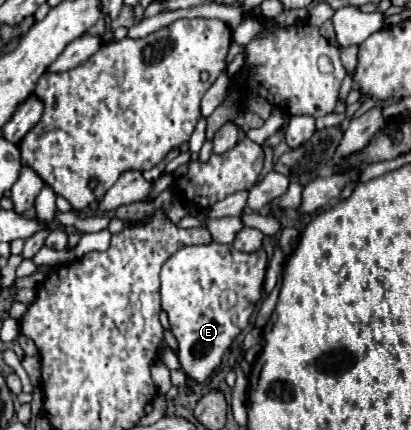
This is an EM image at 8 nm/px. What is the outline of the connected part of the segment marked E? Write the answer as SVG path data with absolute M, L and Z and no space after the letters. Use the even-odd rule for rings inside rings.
M230 244L184 246L166 260L160 272L162 308L168 314L170 332L178 340L180 372L202 384L222 364L232 340L250 324L256 302L262 298L266 252L238 252Z

